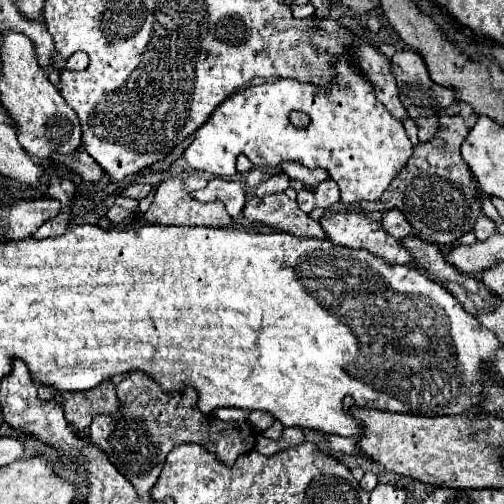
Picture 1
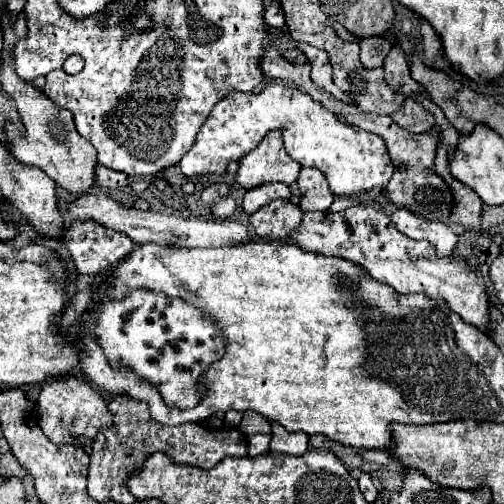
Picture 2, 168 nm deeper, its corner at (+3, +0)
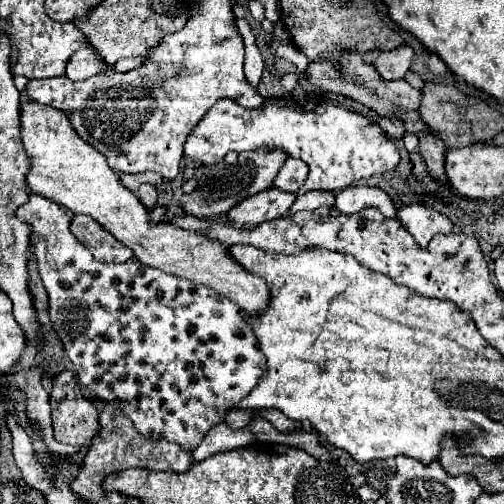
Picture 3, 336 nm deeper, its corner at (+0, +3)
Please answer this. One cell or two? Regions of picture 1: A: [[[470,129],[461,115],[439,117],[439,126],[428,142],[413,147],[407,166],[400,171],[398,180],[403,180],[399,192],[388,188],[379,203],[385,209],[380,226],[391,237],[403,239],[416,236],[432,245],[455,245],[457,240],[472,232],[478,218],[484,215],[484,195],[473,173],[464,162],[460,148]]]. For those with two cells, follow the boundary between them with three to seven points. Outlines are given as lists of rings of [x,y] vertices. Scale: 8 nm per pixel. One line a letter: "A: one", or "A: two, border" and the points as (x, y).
A: two, border (385, 210), (392, 207), (397, 208), (416, 234)

